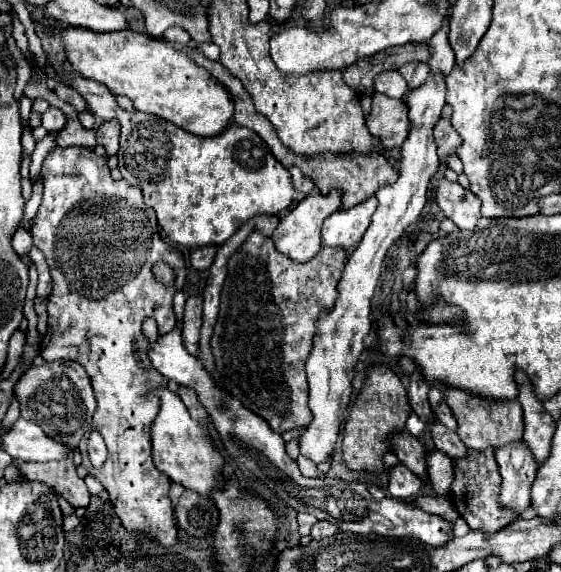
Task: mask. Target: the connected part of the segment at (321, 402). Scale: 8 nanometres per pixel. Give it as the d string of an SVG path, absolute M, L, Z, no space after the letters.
M445 17L443 29L431 37L429 43L429 77L427 81L413 89L407 95L407 107L409 107L409 117L411 117L411 129L405 145L401 147L401 167L399 167L399 179L389 185L381 187L377 191L377 211L371 217L371 225L357 245L357 249L351 253L343 279L339 281L339 297L333 303L331 311L323 311L323 317L317 321L317 333L313 337L313 349L307 359L307 379L309 379L309 409L311 409L311 423L305 425L305 431L299 435L299 451L307 459L311 459L315 465L327 461L333 453L337 435L341 431L343 419L347 405L351 401L351 373L353 367L357 365L357 359L361 351L365 349L363 339L371 331L371 297L377 287L377 279L381 273L383 259L389 251L389 247L405 233L409 225L413 225L427 201L427 187L429 179L437 173L439 169L439 159L437 159L437 149L433 141L433 127L441 117L441 109L445 105L445 81L443 77L451 73L455 67L455 55L453 49L447 41L449 33L449 21Z

